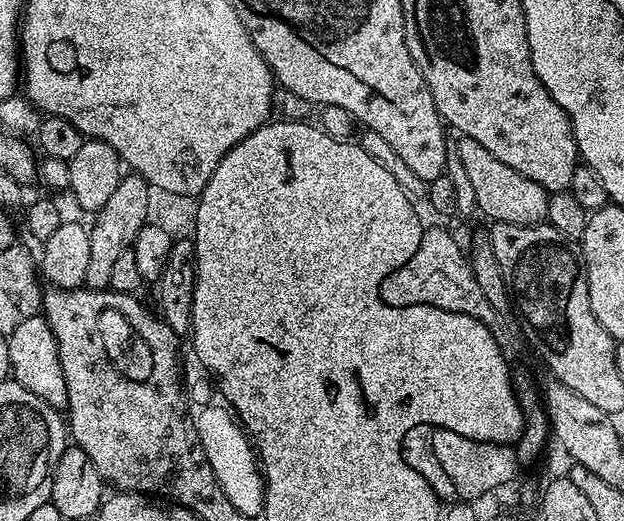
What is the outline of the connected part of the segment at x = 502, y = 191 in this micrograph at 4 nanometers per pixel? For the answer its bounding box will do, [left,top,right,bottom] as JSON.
[458,135,549,225]

